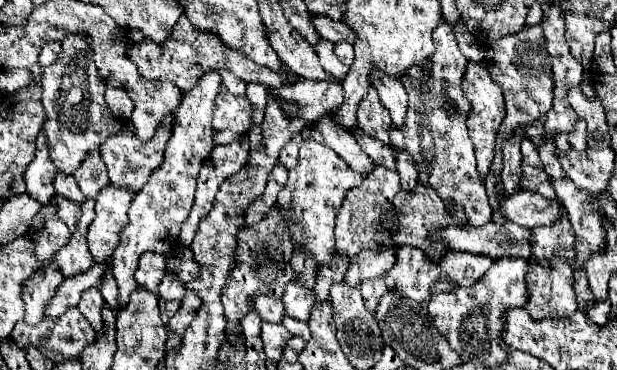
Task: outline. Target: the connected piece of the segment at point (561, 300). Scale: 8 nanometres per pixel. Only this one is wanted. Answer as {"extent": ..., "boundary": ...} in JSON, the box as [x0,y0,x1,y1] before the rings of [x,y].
{"extent":[525,258,577,320],"boundary":[[[561,258],[551,260],[549,272],[531,262],[527,272],[527,288],[529,302],[525,304],[525,308],[535,320],[573,314],[577,310],[573,270]]]}

